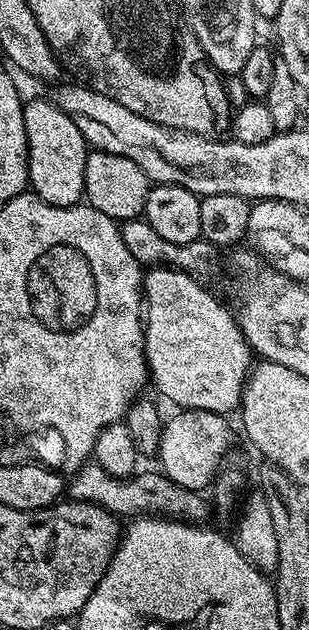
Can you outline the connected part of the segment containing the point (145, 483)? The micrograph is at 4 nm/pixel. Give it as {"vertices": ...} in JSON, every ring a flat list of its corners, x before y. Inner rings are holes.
{"vertices":[[85,463,71,478,66,493,71,500,89,501,124,519,132,519,137,515,155,515,189,523,207,522,204,520,207,519,208,513,210,517,210,505,205,498,205,502,200,498,203,496,199,492,174,483,164,476,163,472,155,472,140,471,127,479,121,479,109,475,101,465]]}

